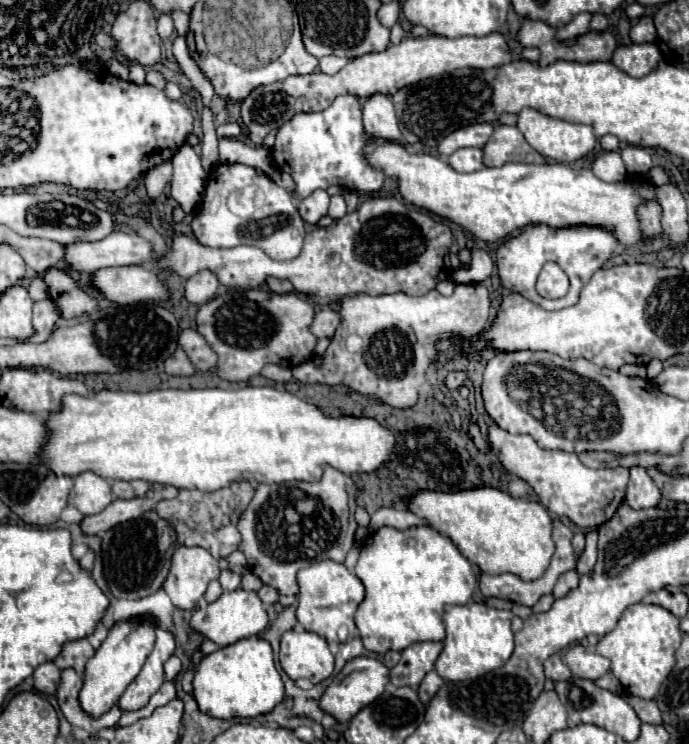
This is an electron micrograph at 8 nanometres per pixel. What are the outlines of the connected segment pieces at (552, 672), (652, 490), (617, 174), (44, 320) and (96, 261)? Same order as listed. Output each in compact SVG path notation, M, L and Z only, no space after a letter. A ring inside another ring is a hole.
M560 654L548 656L548 660L544 662L544 672L552 680L568 680L572 676L570 670L568 670L568 666L562 662L562 656Z
M640 466L630 468L630 480L628 480L624 502L634 510L642 510L642 508L656 506L660 500L662 500L662 492L654 484L654 480L646 474L646 468Z
M604 152L602 156L598 156L592 172L604 182L620 182L626 176L626 168L618 152Z
M42 300L34 304L34 330L36 334L30 338L32 342L44 342L52 334L54 322L60 318L60 310L56 308L56 302Z
M112 232L104 240L74 242L64 246L64 260L70 272L94 272L106 266L146 264L154 258L152 246L138 234Z

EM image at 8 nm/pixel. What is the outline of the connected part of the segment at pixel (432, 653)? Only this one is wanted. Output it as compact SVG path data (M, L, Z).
M416 642L402 650L400 662L390 670L390 682L394 686L418 688L422 678L434 668L436 658L442 652L442 642Z

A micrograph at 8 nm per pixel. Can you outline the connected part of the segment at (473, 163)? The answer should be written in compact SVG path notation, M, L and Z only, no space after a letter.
M460 148L452 156L448 156L448 164L456 172L476 172L484 168L482 150L480 148Z

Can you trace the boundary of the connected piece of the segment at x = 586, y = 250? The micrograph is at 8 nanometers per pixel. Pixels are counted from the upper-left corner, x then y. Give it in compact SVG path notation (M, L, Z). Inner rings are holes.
M544 224L528 226L518 236L512 236L512 238L504 240L498 246L498 250L496 250L498 278L500 278L500 284L506 290L518 292L524 298L540 304L546 310L560 310L560 308L566 308L566 306L572 306L572 304L578 302L580 290L586 286L586 282L590 280L590 276L596 270L600 270L614 256L616 248L618 248L618 240L616 240L614 232L608 230L608 228L586 226L586 224L568 226L568 228L552 228L552 226L544 226ZM546 262L560 264L560 268L564 268L564 272L570 278L570 290L560 300L544 300L536 292L536 288L534 288L536 278L540 274L540 268Z

